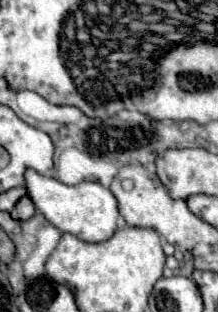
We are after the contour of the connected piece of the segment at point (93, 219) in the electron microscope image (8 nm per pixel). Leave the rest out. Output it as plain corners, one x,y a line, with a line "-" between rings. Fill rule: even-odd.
29,169
25,173
25,187
35,207
47,217
51,225
55,225
65,233
73,233
81,241
103,243
111,239
113,233
117,231
117,219
119,219
117,199
107,187
103,187
97,181
81,181
79,185
69,187
53,177
43,177
37,171

